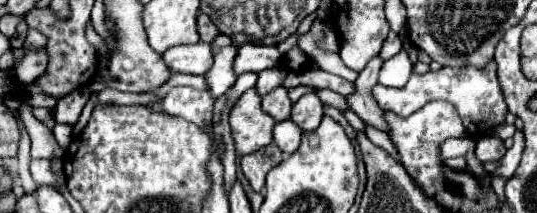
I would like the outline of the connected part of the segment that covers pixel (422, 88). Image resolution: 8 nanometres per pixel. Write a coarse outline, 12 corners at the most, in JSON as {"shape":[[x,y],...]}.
{"shape":[[495,61],[411,73],[375,85],[383,111],[409,117],[429,101],[457,107],[469,137],[505,121]]}

